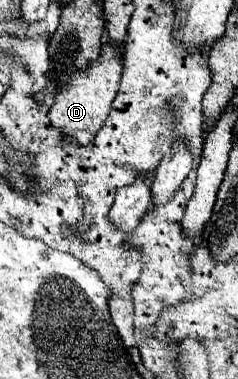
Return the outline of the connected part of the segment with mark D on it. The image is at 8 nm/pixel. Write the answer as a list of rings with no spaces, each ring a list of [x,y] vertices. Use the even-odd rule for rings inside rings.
[[[103,44],[101,54],[91,64],[91,68],[83,72],[75,72],[69,86],[57,90],[55,104],[49,110],[51,126],[57,132],[63,132],[63,136],[75,138],[79,146],[91,144],[97,130],[105,124],[105,118],[111,110],[111,102],[119,90],[119,80],[121,80],[121,52],[115,52],[107,44]]]

